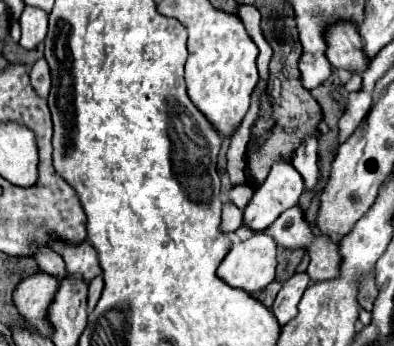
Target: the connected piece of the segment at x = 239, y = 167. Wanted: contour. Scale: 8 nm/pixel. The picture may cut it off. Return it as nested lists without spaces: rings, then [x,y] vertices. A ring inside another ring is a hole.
[[[254,91],[252,93],[252,105],[250,111],[246,113],[240,129],[232,135],[230,139],[230,149],[228,149],[228,175],[232,185],[240,185],[246,183],[246,145],[250,141],[250,129],[252,129],[252,121],[258,119],[258,97],[260,93]]]

